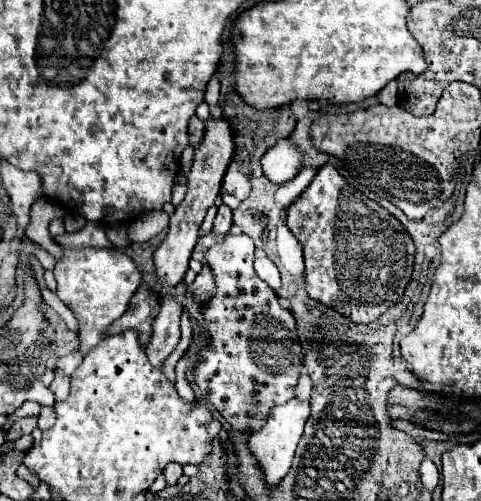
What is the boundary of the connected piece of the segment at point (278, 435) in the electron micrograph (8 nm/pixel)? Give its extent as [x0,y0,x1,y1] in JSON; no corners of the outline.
[249,397,311,485]

